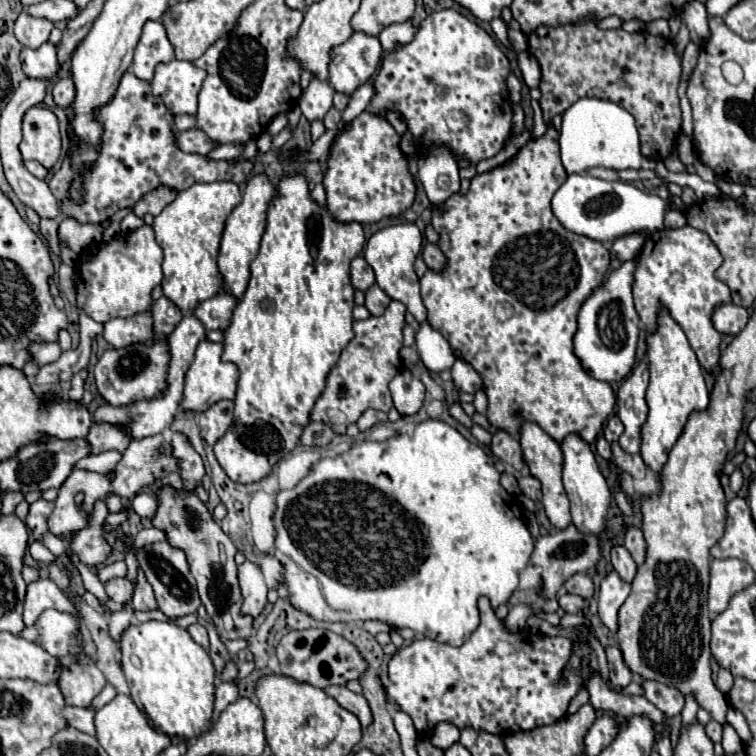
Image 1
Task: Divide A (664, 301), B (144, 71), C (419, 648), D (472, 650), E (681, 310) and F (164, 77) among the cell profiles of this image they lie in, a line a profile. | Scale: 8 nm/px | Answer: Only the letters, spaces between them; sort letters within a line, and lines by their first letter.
A E
B
C D
F

